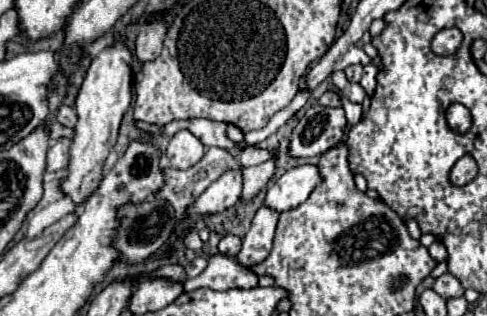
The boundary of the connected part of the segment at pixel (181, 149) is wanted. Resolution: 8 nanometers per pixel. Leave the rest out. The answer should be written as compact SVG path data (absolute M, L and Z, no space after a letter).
M180 130L178 134L172 136L172 140L166 148L166 156L168 156L172 168L186 170L204 156L204 144L188 130Z

